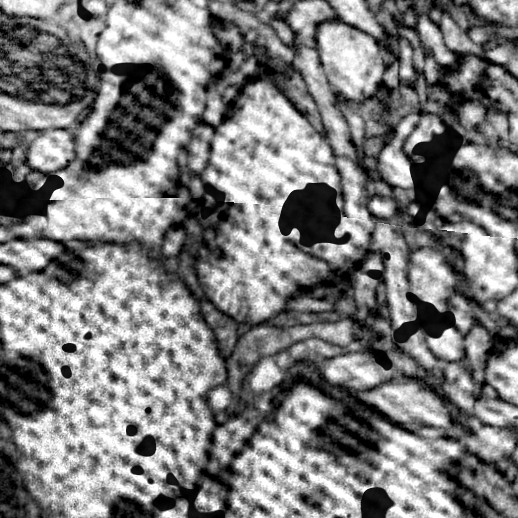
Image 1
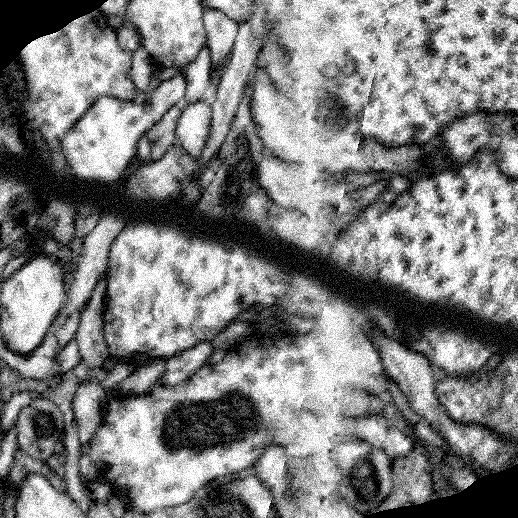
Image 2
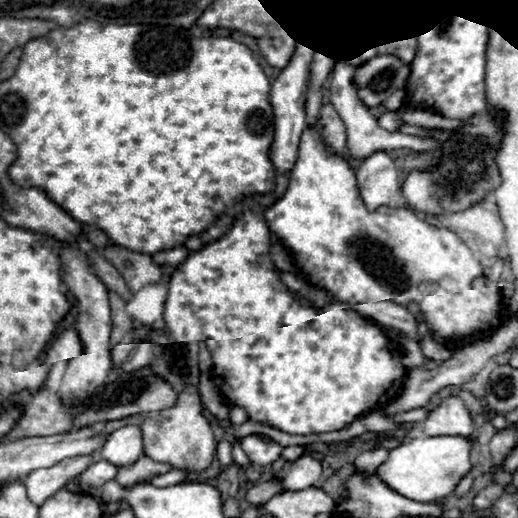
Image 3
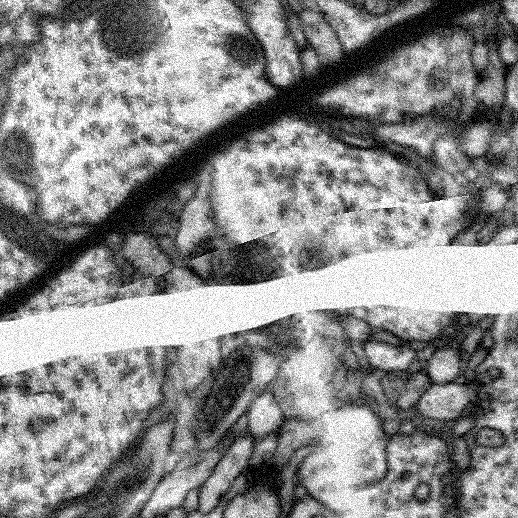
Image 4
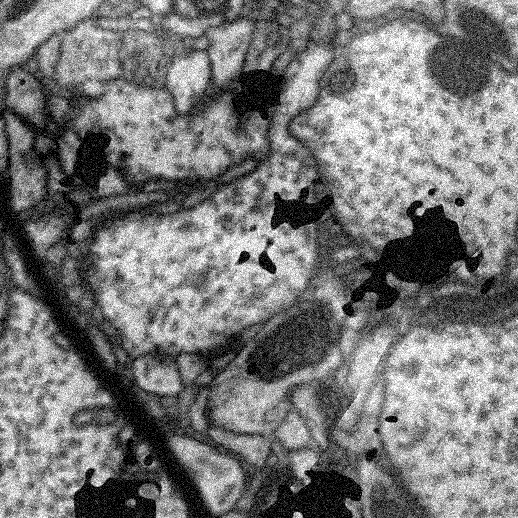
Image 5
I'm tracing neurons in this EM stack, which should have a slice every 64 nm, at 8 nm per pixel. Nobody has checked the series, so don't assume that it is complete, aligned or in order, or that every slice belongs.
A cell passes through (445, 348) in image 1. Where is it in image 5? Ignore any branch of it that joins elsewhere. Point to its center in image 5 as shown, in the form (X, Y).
(293, 434)

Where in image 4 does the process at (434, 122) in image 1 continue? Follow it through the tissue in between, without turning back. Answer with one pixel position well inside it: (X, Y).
(445, 402)

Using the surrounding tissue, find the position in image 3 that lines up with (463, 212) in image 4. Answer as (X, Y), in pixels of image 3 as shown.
(381, 390)

